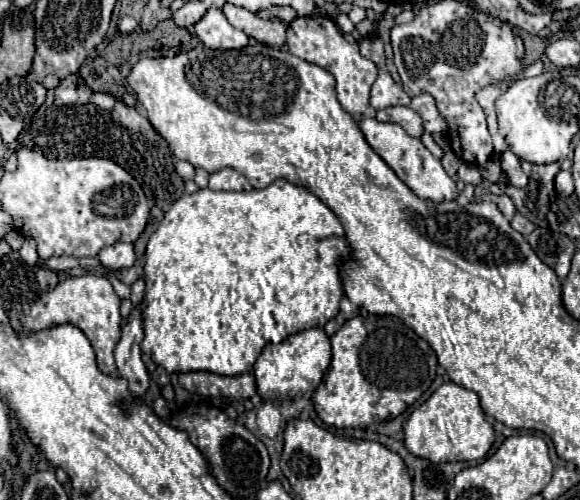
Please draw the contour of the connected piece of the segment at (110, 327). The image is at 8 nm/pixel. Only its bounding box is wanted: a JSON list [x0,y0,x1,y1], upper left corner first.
[21,275,121,375]

